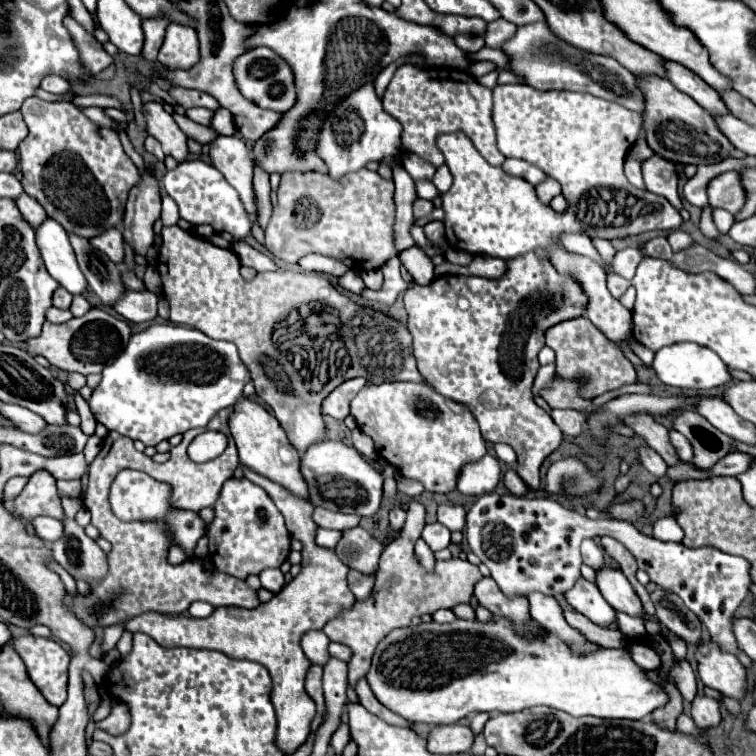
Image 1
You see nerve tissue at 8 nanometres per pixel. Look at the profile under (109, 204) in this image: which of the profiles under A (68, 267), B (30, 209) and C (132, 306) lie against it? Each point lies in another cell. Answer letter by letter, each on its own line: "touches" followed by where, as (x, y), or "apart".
A: touches (59, 223)
B: touches (37, 202)
C: apart

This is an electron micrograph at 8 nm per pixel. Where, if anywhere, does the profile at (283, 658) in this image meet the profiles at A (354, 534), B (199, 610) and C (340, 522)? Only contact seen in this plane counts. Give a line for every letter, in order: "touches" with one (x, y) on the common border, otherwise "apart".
A: touches (341, 559)
B: touches (203, 617)
C: touches (312, 517)

